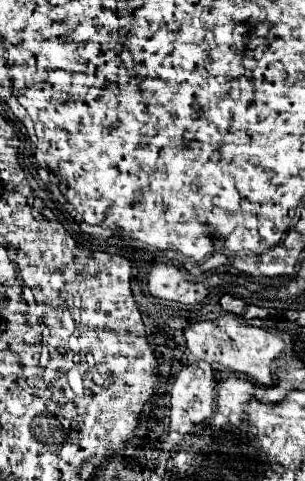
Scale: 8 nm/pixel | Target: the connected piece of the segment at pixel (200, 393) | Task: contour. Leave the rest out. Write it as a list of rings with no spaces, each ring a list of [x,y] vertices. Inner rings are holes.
[[[206,361],[182,367],[170,391],[170,429],[182,435],[214,413],[214,369]]]

